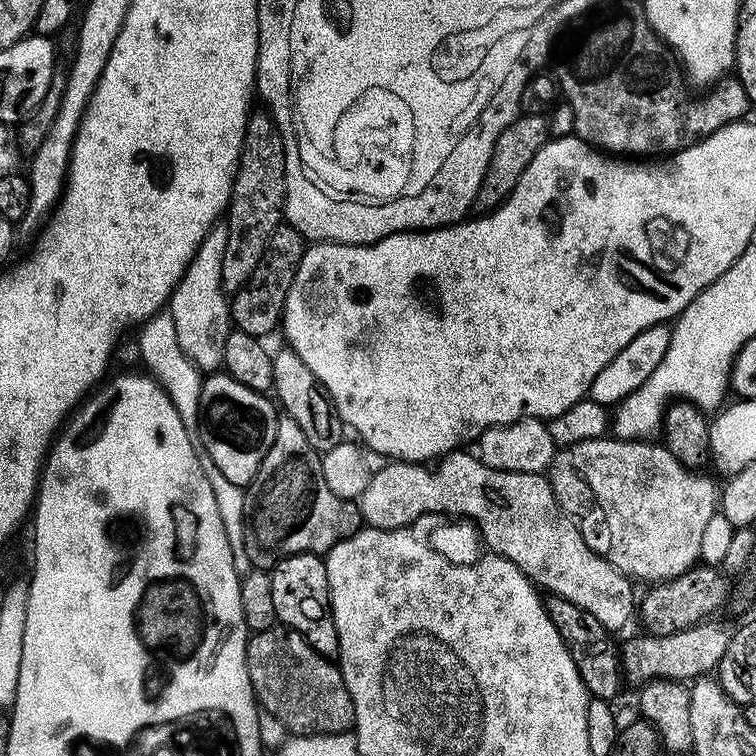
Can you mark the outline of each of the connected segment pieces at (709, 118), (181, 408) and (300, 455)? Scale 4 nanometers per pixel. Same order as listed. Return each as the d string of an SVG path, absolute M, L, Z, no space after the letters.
M620 4L608 12L608 17L597 28L584 36L580 49L569 60L554 69L556 83L560 85L563 99L574 106L574 133L581 140L609 154L671 154L688 148L698 140L716 132L722 126L735 124L749 114L750 101L742 82L725 78L711 89L709 96L691 100L684 89L682 68L674 59L667 44L648 24L643 7L636 4Z
M161 310L155 316L151 316L149 320L139 325L140 341L138 347L140 350L140 359L143 367L153 376L162 386L162 390L166 390L166 394L170 398L170 402L174 402L174 410L178 412L178 418L182 418L182 426L186 426L186 430L195 433L200 427L200 419L198 418L198 402L202 398L202 386L205 377L200 369L194 366L194 362L190 362L190 358L186 358L186 354L182 354L182 346L178 346L178 330L174 330L174 322L167 311Z
M281 415L276 422L274 442L258 466L258 474L244 494L244 542L255 567L271 570L282 558L314 552L327 554L338 542L350 538L362 527L357 501L338 498L322 478L321 453L306 442L306 434L294 418Z

